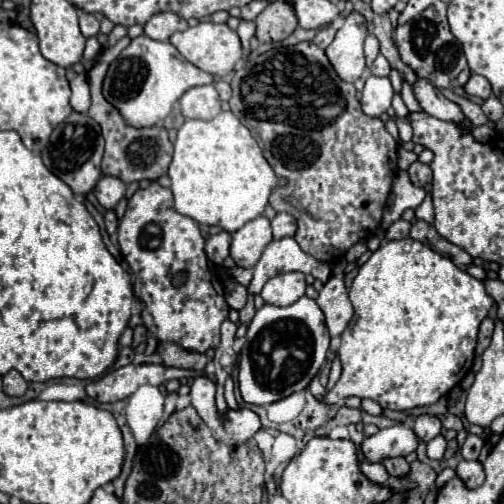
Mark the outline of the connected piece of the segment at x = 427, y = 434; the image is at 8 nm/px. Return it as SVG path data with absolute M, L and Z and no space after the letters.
M420 415L414 421L414 431L424 443L428 443L432 437L436 437L440 433L440 429L442 429L442 423L434 415Z

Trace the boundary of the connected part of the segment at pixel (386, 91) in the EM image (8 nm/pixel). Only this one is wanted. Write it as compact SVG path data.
M370 75L362 91L362 111L370 117L380 117L390 109L392 97L394 97L394 89L390 85L390 79Z

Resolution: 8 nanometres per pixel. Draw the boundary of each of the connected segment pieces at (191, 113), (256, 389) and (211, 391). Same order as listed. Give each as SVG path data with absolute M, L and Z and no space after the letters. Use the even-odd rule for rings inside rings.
M202 85L188 89L180 99L180 109L186 119L214 119L220 109L220 97L214 85Z
M302 297L302 299L298 299L296 303L292 303L288 307L264 305L262 309L256 311L254 319L250 321L248 331L246 331L246 343L240 351L238 381L240 381L242 399L246 403L254 403L254 405L270 405L278 399L284 399L284 397L304 389L312 381L312 377L320 371L320 367L324 365L329 344L330 335L328 335L328 329L324 325L324 313L316 305L314 299ZM286 325L294 325L292 331L288 331ZM270 331L278 331L286 337L280 345L284 345L288 349L288 357L282 363L278 375L270 375L272 359L270 359L270 355L264 355L260 351L260 341Z
M204 375L196 377L192 387L190 387L190 397L192 397L192 407L198 411L198 415L202 417L202 421L210 427L210 429L220 429L220 421L218 421L218 409L216 409L216 383Z

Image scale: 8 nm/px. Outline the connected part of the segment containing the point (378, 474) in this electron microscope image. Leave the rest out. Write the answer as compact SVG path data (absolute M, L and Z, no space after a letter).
M362 461L360 463L360 469L362 469L362 473L370 479L370 481L374 481L374 483L386 483L386 479L388 479L388 473L386 473L386 469L384 469L384 465L382 463L368 463L368 461Z

